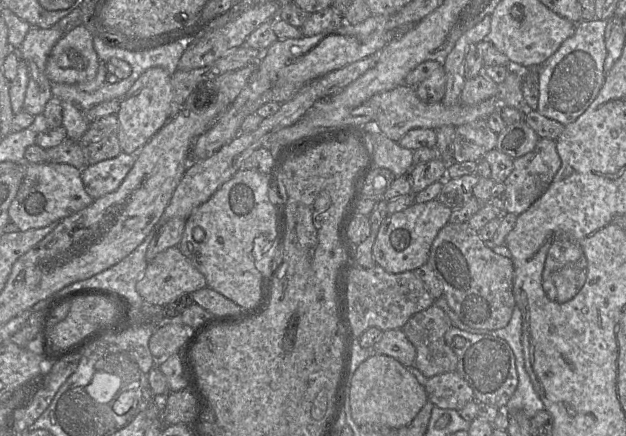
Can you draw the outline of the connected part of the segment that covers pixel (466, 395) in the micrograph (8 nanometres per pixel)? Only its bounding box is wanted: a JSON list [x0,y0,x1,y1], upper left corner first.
[425,371,474,410]

